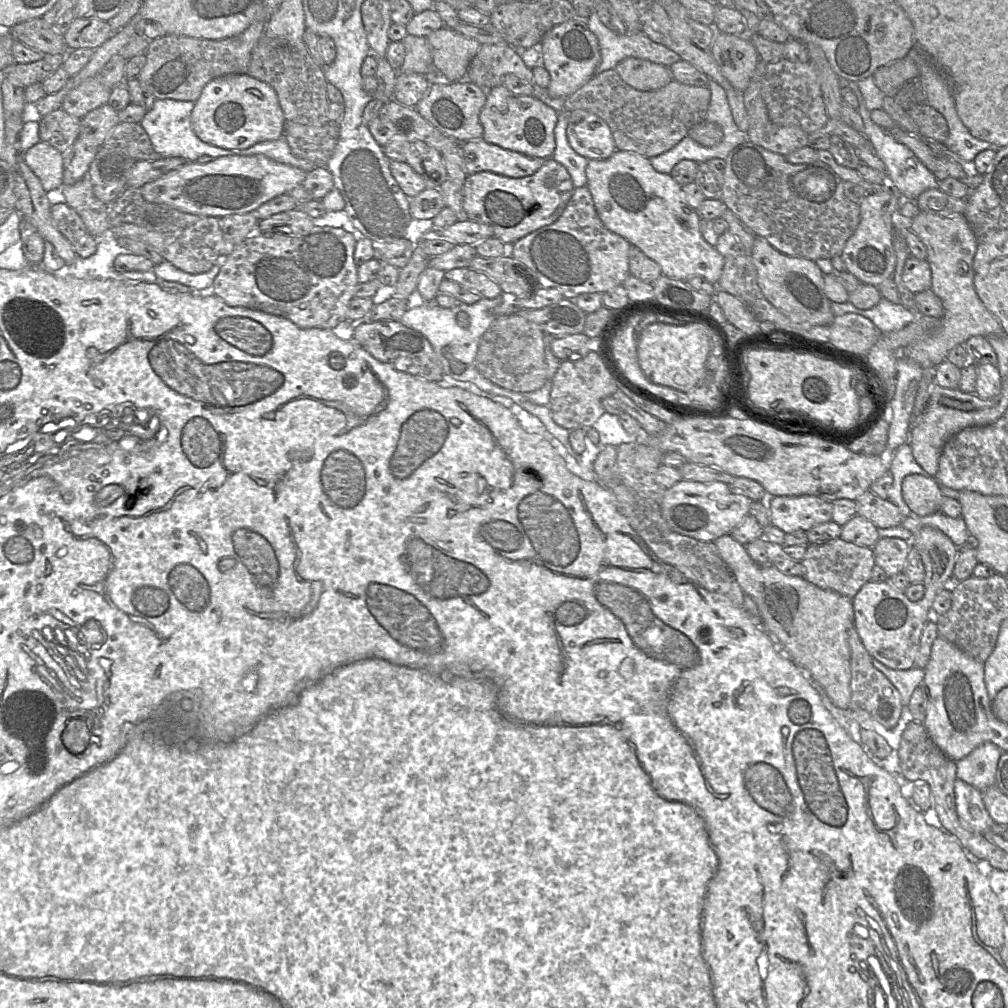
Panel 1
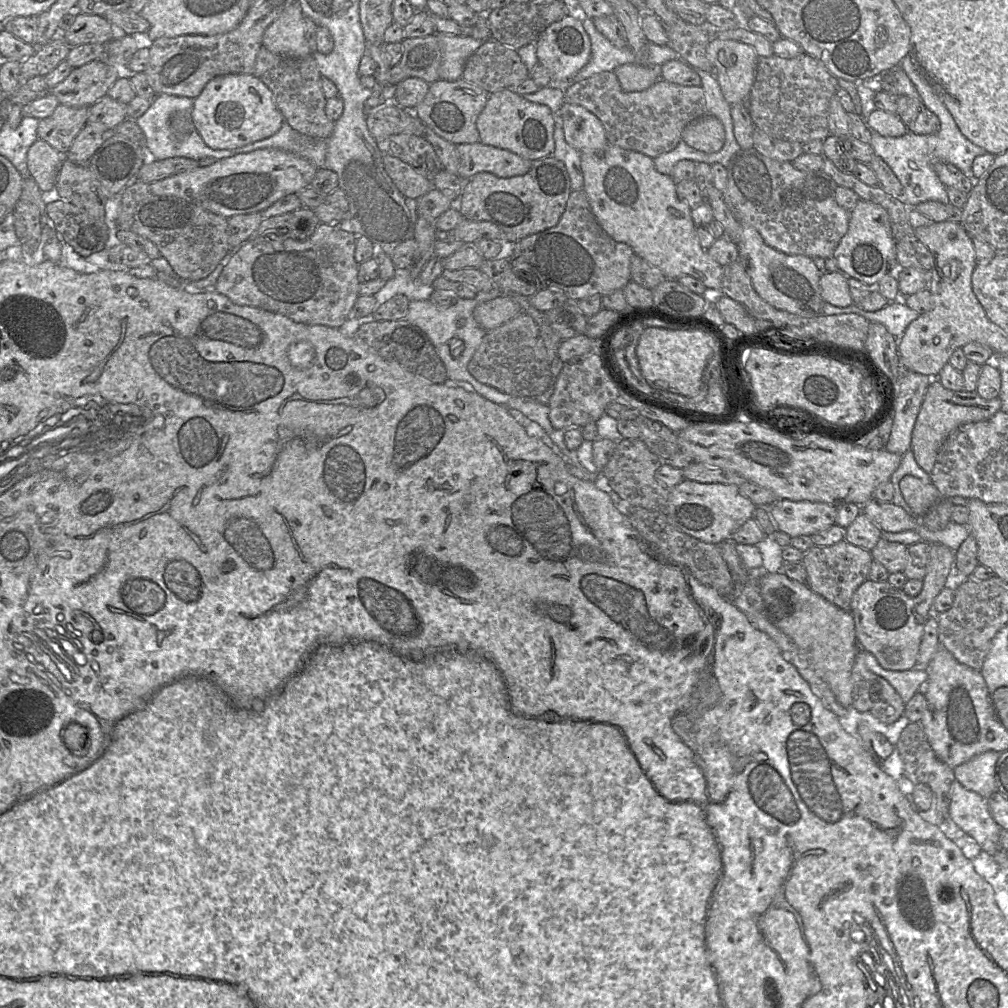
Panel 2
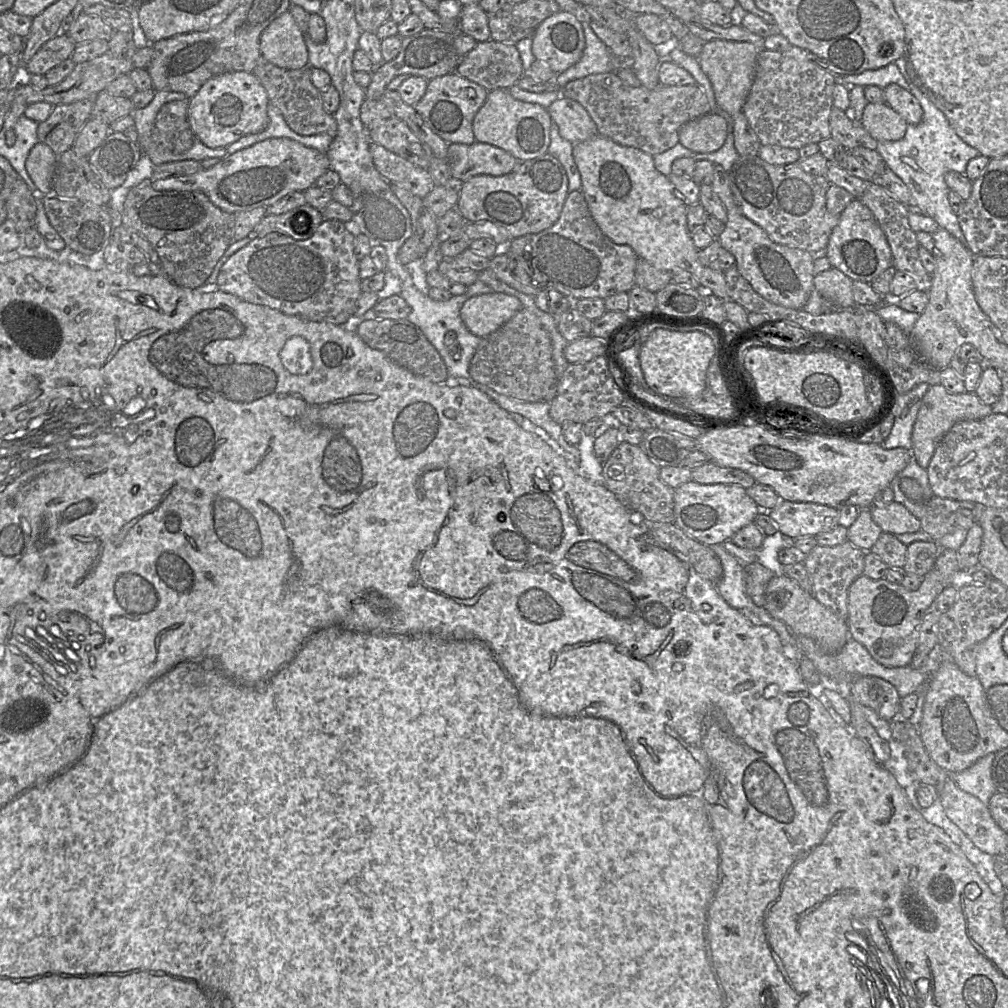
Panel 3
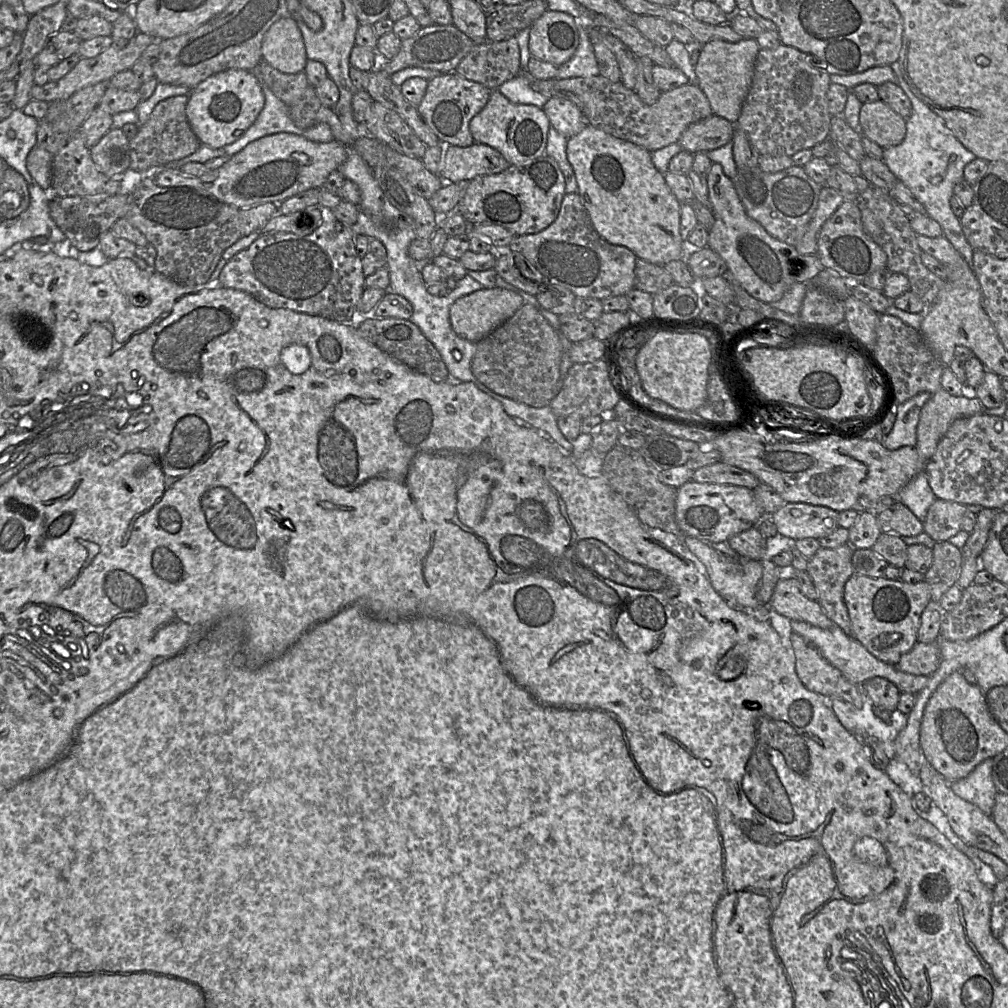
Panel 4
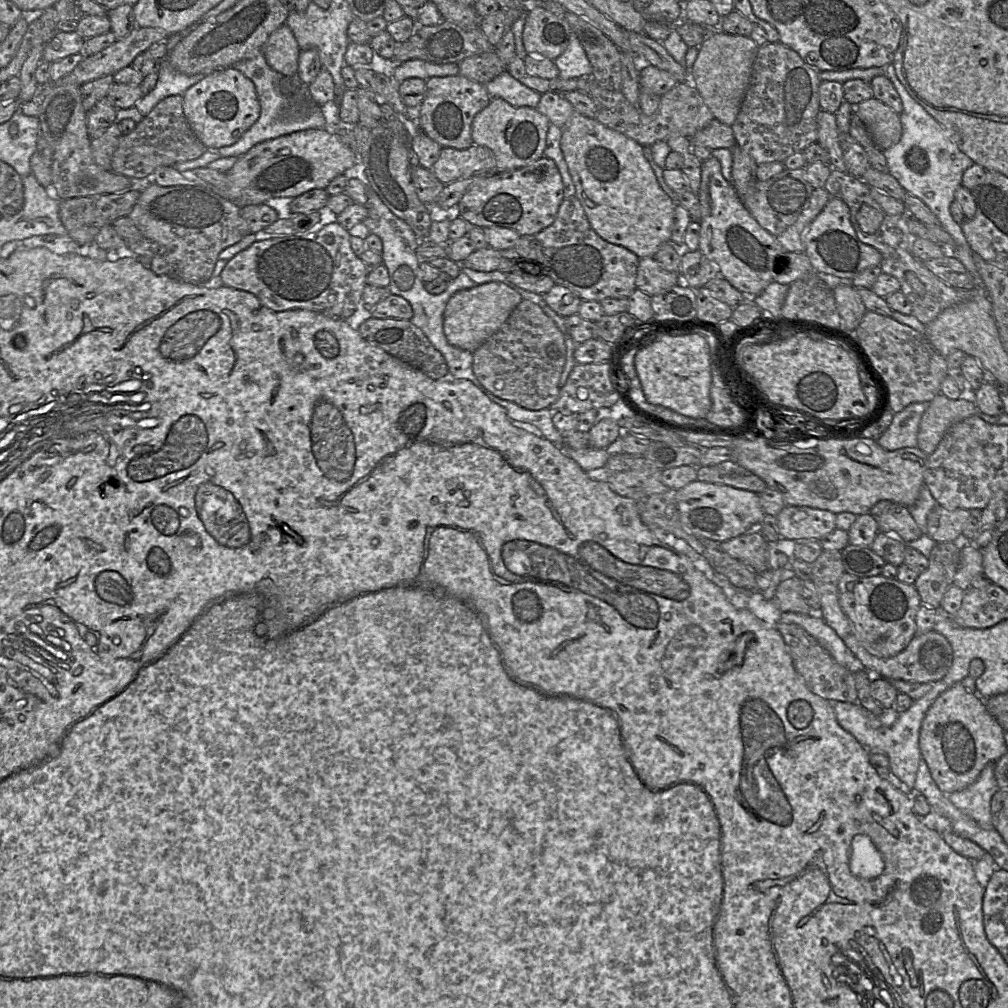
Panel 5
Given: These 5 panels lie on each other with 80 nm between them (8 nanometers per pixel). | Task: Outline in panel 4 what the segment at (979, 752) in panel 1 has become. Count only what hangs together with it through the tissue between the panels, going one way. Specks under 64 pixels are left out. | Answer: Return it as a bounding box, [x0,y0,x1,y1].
[951,758,998,816]

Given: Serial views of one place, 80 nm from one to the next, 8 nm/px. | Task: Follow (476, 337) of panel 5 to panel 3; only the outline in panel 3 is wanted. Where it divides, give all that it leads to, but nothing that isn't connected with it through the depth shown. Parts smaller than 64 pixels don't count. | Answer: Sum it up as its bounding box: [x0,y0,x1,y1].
[460,292,521,338]

